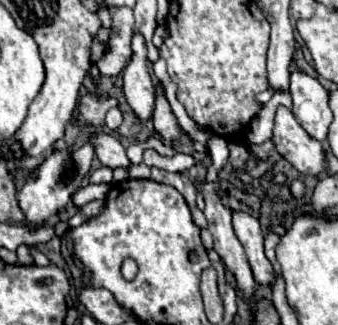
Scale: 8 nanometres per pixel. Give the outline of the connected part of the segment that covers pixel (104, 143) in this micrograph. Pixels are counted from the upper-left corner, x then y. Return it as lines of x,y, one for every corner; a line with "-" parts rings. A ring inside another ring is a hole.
94,132
94,134
90,136
90,144
94,146
94,152
96,152
98,160
100,160
104,166
120,168
120,166
128,166
128,164
130,164
124,146
122,146
120,140
114,138
112,134

